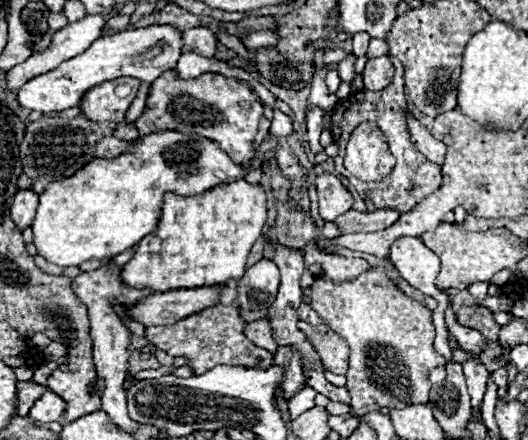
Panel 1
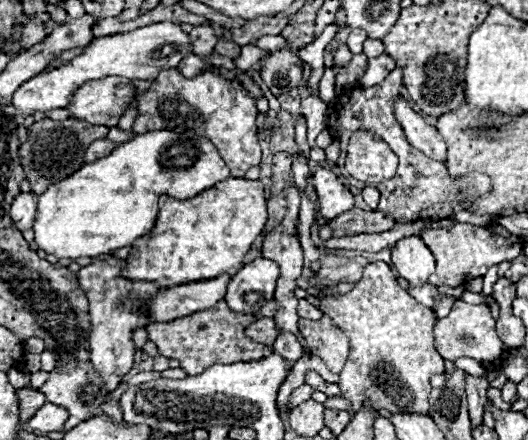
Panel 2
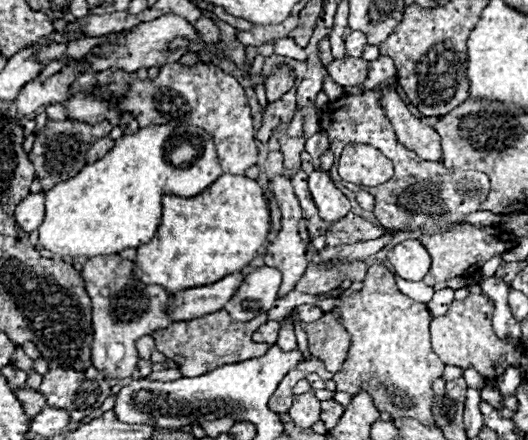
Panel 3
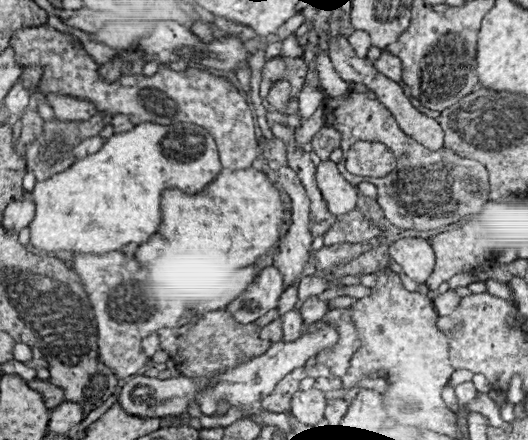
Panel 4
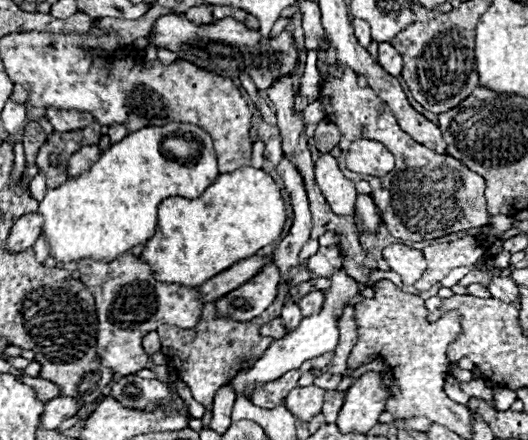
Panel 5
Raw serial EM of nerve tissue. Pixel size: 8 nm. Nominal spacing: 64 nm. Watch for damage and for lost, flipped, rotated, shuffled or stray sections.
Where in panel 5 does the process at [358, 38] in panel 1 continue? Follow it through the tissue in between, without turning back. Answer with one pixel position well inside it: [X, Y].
[362, 29]

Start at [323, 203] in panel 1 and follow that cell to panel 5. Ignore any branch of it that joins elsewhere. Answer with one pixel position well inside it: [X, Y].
[340, 193]

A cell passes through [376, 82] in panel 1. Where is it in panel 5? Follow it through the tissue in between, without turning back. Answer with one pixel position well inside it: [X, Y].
[389, 57]

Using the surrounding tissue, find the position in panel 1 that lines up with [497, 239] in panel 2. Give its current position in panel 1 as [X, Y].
[501, 240]

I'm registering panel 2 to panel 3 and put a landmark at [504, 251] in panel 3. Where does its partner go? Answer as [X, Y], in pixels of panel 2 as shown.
[509, 254]

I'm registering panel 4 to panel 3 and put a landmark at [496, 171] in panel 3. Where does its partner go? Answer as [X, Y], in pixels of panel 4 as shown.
[496, 162]

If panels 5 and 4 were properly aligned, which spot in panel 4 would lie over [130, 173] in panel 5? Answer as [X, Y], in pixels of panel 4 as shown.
[128, 165]

